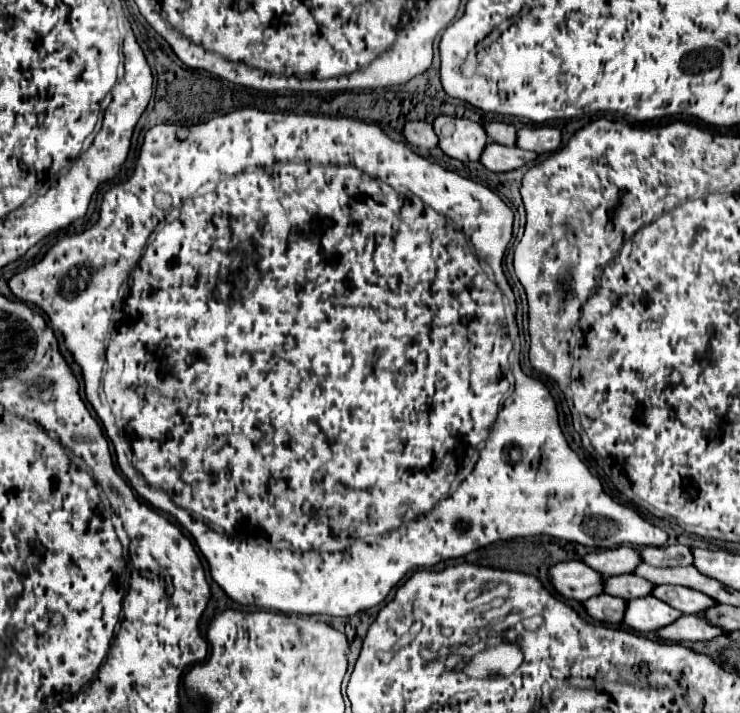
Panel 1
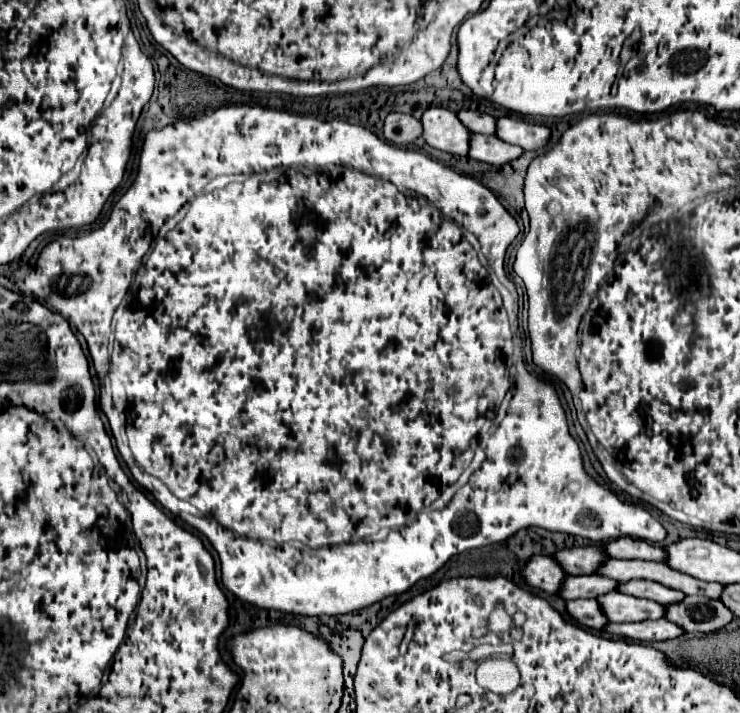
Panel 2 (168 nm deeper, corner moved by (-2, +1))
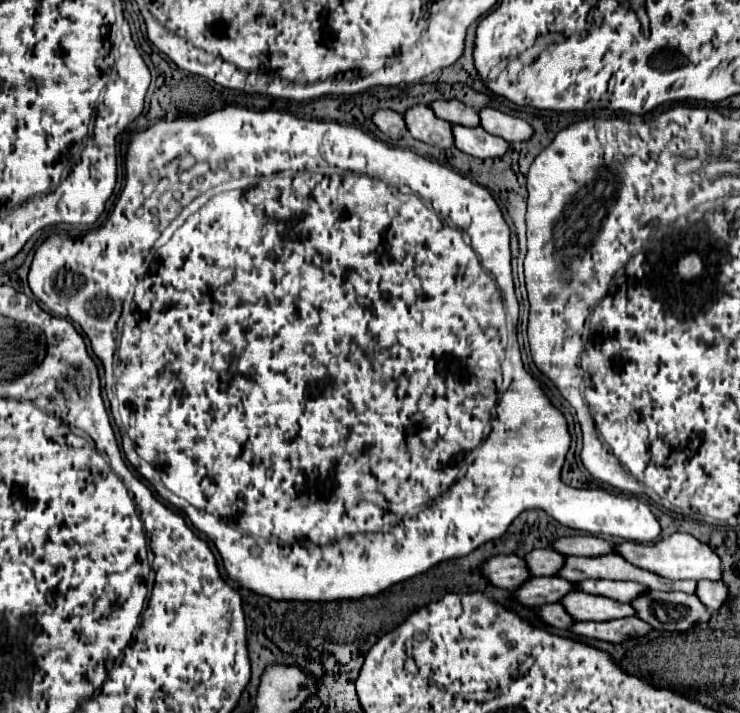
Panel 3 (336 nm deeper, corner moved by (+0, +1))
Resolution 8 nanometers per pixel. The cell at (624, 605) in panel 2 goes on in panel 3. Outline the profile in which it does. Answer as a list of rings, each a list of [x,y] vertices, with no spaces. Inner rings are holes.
[[[569,592],[559,602],[573,620],[605,622],[605,620],[615,620],[615,618],[635,616],[629,604],[609,600],[605,596],[589,596],[585,592]]]

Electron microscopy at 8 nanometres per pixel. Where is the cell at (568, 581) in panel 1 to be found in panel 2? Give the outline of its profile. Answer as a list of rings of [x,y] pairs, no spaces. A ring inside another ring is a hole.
[[[533,556],[531,562],[521,570],[521,574],[529,586],[545,590],[549,594],[559,594],[567,578],[563,566],[551,556]]]

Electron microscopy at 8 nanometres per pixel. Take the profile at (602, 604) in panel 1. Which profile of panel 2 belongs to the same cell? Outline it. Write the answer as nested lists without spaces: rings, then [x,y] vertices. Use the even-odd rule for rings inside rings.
[[[569,600],[567,602],[567,612],[583,626],[601,630],[609,624],[603,608],[599,606],[597,600]]]

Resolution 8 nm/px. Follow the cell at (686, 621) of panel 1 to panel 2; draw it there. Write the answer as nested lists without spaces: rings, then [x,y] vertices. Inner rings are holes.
[[[665,618],[661,620],[645,620],[645,622],[631,622],[631,624],[607,624],[605,628],[611,634],[619,634],[625,638],[633,638],[639,642],[655,642],[655,640],[671,640],[683,636],[685,630],[675,622]]]

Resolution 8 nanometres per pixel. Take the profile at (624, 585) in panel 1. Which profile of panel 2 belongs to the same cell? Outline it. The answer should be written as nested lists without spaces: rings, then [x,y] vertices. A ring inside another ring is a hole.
[[[591,574],[591,576],[567,576],[563,588],[561,588],[561,596],[565,600],[575,600],[575,598],[597,598],[609,592],[615,592],[619,586],[619,582],[615,582],[613,578],[607,576],[599,576],[599,574]]]

